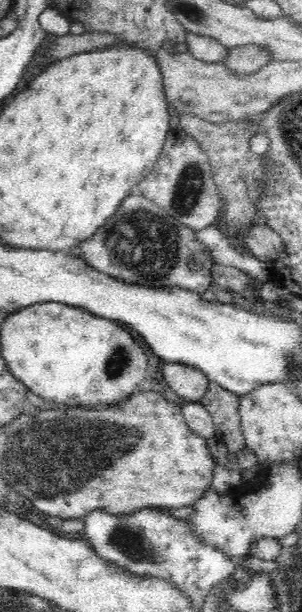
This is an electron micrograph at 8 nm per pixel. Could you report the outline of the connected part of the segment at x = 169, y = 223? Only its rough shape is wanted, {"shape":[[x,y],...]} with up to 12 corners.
{"shape":[[126,196],[81,247],[128,284],[215,288],[214,257],[153,200]]}

